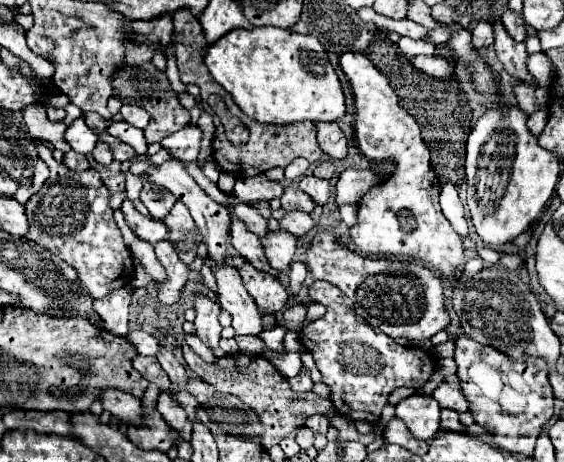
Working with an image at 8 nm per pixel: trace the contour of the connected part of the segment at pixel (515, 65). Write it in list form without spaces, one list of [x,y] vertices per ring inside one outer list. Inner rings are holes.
[[[495,17],[493,23],[495,23],[495,51],[497,51],[497,57],[499,57],[499,61],[503,63],[505,71],[507,71],[513,79],[527,81],[529,85],[537,87],[535,77],[527,71],[527,57],[529,57],[529,53],[525,51],[525,43],[513,41],[513,39],[507,35],[507,31],[503,29],[499,17]]]

